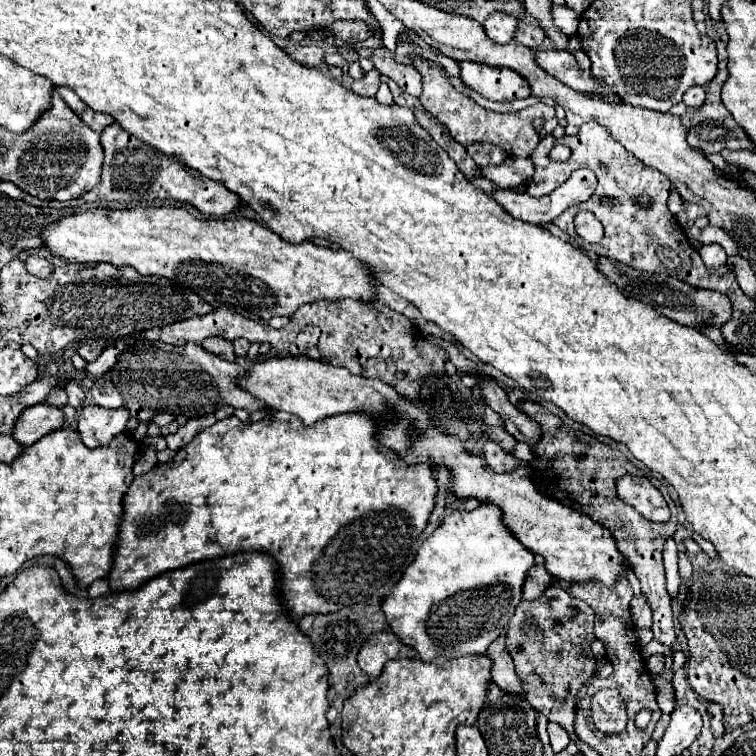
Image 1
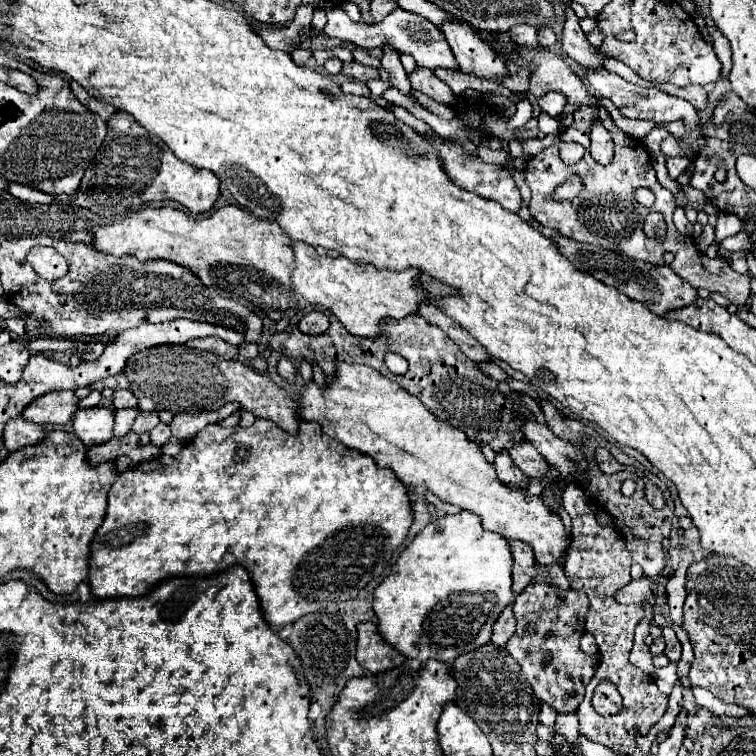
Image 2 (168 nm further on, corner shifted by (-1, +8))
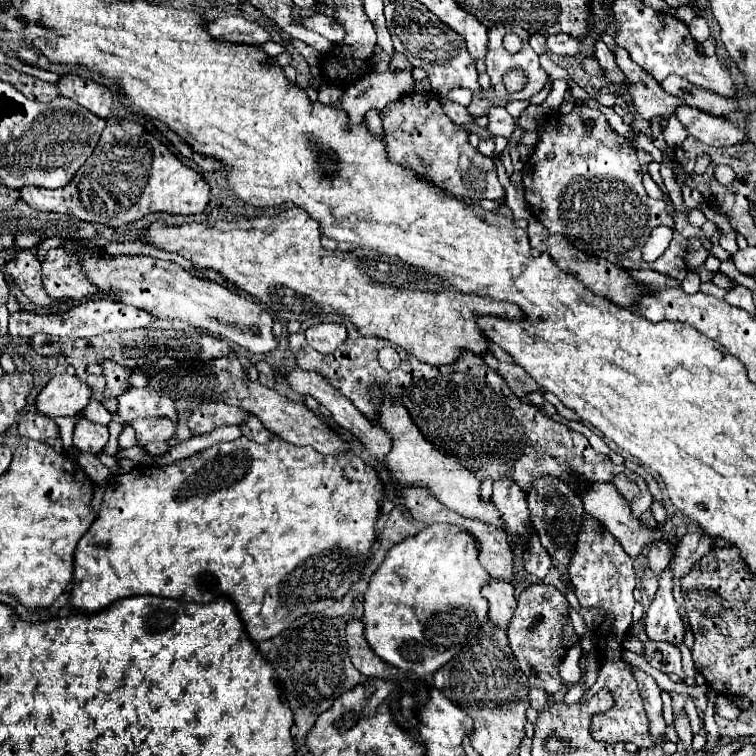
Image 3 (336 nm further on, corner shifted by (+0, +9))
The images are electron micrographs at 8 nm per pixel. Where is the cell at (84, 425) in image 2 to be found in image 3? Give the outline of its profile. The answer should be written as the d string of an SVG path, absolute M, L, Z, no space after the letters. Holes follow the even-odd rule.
M87 417L79 419L75 433L73 433L73 447L83 453L101 453L105 443L109 441L109 431L105 425L93 423Z

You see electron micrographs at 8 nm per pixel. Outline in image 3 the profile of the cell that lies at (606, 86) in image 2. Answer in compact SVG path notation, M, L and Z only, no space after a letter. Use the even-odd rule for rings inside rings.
M679 107L675 115L693 137L713 147L729 147L749 141L743 127L725 117L715 117L693 107Z

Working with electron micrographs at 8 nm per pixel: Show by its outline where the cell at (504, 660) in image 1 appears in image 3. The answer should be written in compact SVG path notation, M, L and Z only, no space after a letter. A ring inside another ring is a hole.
M489 579L489 583L485 583L485 587L481 589L481 593L485 595L487 603L489 603L489 619L499 625L499 627L507 627L511 621L511 615L515 611L515 595L513 595L513 583L505 583L499 579Z

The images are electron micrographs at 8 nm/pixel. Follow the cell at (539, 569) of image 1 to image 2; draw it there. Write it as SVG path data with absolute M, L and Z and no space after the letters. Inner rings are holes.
M510 540L510 548L514 554L514 570L512 570L512 590L518 594L522 592L522 588L526 588L526 584L532 584L536 574L538 574L538 566L534 560L534 550L522 542L522 540Z

